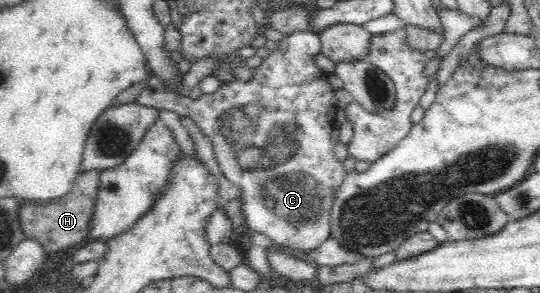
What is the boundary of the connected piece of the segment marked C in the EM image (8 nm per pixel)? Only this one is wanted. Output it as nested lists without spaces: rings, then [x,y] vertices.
[[[295,31],[288,35],[283,35],[283,38],[277,42],[279,48],[270,51],[269,56],[263,59],[261,65],[253,70],[253,79],[249,82],[242,82],[236,79],[231,83],[223,83],[213,93],[203,93],[197,99],[191,99],[190,97],[182,97],[175,92],[171,92],[171,89],[163,86],[162,81],[150,75],[146,80],[147,85],[136,96],[135,101],[137,104],[143,106],[151,106],[152,108],[171,110],[176,112],[179,116],[189,116],[193,119],[197,126],[202,131],[204,136],[207,136],[213,144],[213,152],[218,162],[219,168],[223,173],[223,176],[239,187],[239,198],[243,202],[243,216],[247,223],[248,230],[257,231],[265,236],[269,237],[274,244],[279,244],[281,247],[291,247],[292,249],[301,249],[308,254],[310,250],[318,247],[322,242],[325,242],[330,235],[330,213],[332,210],[333,194],[335,190],[341,186],[341,182],[345,180],[347,172],[343,163],[335,157],[333,153],[333,142],[331,142],[331,132],[335,127],[335,114],[337,114],[337,99],[335,98],[334,88],[329,83],[329,76],[326,75],[315,63],[315,57],[320,53],[320,38],[319,35],[313,31]]]

